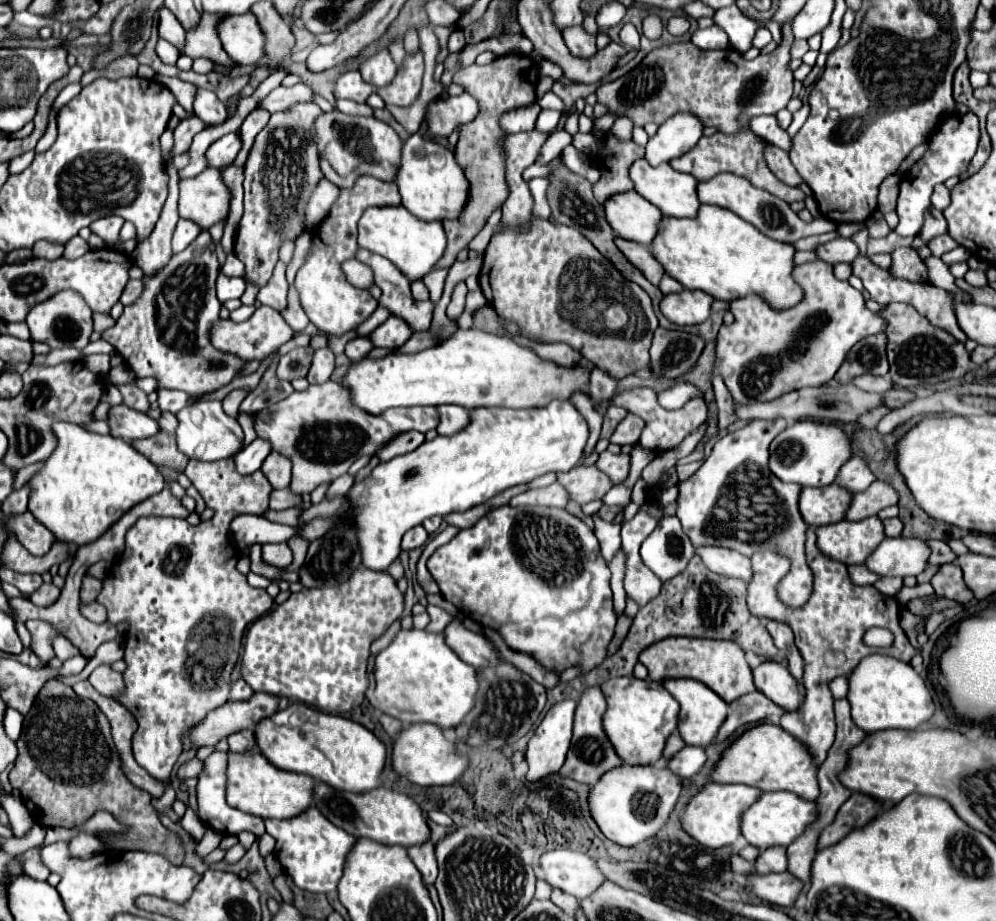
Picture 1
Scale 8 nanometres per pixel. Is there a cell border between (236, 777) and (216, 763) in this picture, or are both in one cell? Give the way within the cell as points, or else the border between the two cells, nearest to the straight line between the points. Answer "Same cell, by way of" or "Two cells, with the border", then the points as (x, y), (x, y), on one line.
Two cells, with the border (228, 752), (229, 759), (227, 759), (227, 773), (225, 773), (227, 775), (227, 790), (225, 791), (227, 803), (235, 809), (262, 817), (264, 820)

